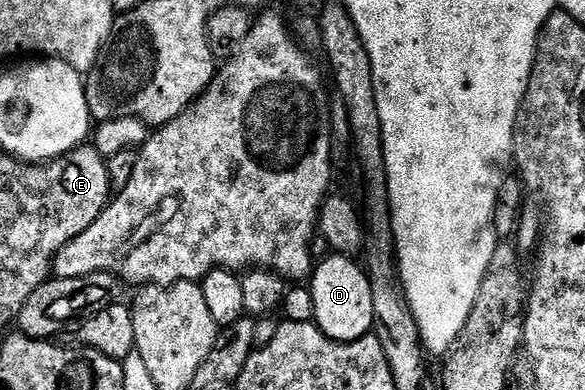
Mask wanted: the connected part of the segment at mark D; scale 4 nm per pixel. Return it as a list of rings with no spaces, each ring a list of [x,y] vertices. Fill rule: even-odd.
[[[328,254],[321,264],[319,261],[315,265],[310,277],[316,327],[321,328],[331,340],[340,340],[344,344],[369,335],[376,323],[374,298],[368,274],[361,265],[359,268],[356,263],[355,259],[347,256]]]

